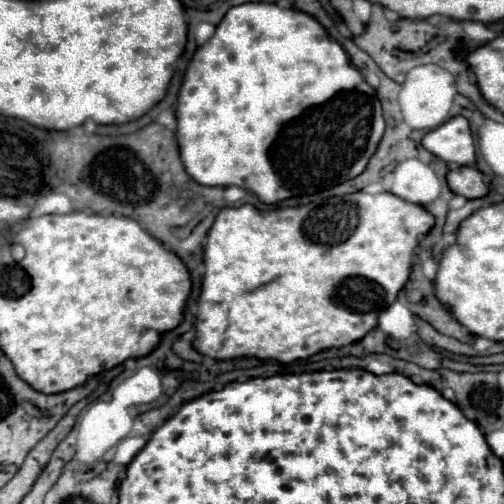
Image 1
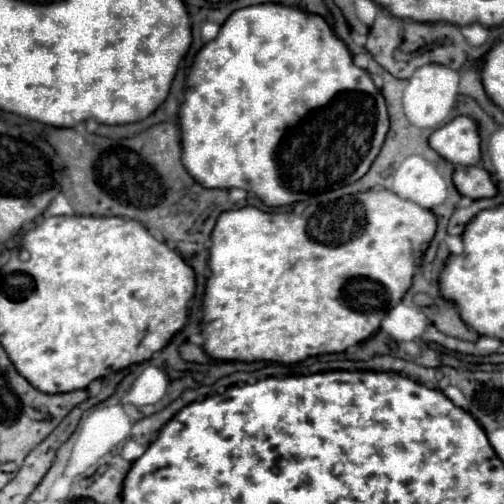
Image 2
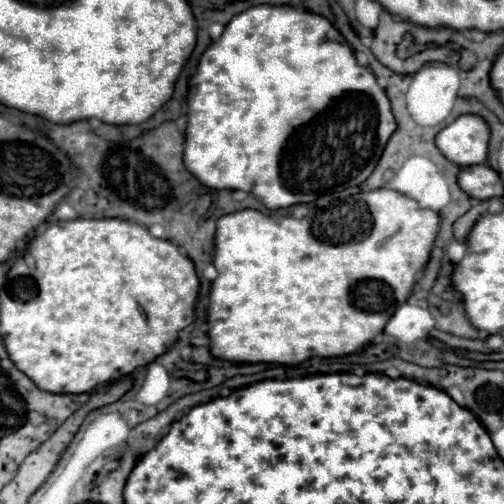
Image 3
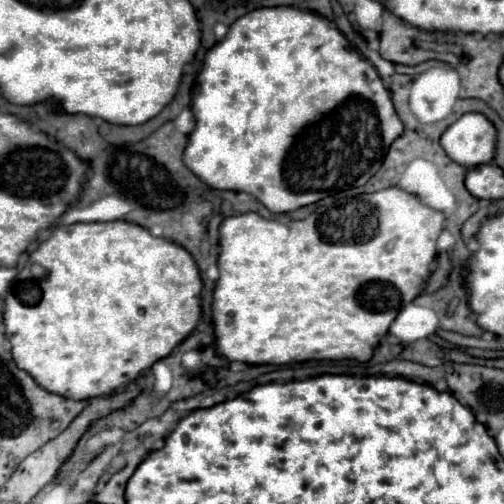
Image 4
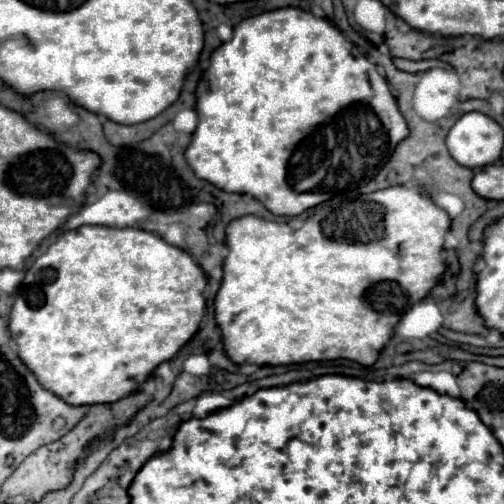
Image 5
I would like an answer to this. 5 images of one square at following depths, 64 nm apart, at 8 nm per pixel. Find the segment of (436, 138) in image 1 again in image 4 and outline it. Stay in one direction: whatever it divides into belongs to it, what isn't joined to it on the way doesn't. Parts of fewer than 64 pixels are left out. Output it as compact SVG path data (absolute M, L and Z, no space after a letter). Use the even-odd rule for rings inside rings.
M468 112L442 134L440 144L456 164L472 168L494 160L496 138L496 126L484 114Z

